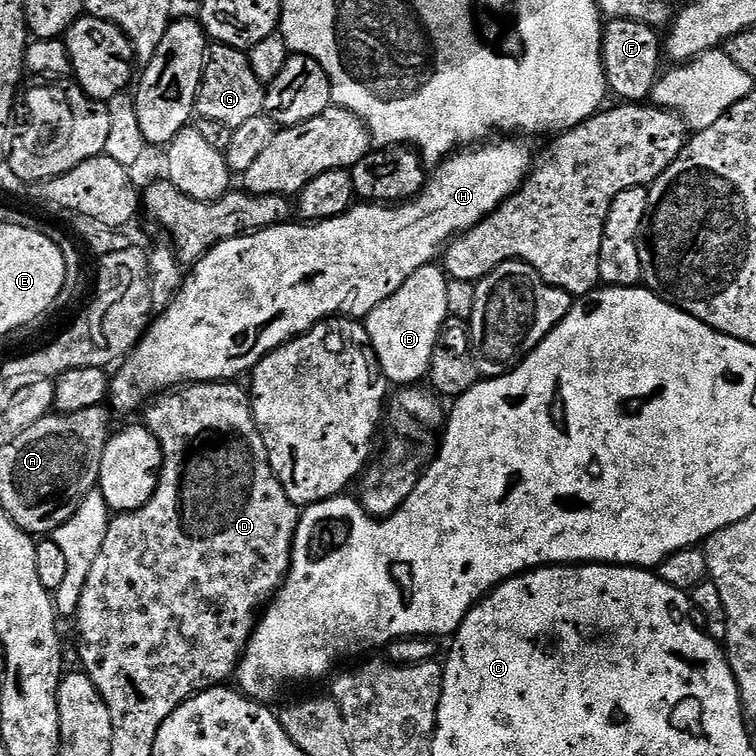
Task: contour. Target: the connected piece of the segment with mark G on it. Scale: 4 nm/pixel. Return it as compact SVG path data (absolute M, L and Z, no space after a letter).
M215 42L207 45L200 89L196 95L196 112L203 119L222 122L230 129L242 126L242 122L250 122L250 118L264 112L265 91L265 81L254 74L245 49Z

